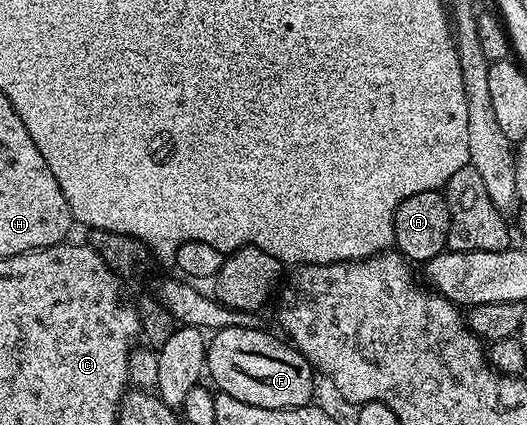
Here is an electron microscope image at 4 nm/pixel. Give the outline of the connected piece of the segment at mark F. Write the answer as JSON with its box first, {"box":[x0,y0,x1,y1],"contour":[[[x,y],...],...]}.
{"box":[205,326,315,409],"contour":[[[240,326],[217,330],[209,338],[206,351],[205,368],[208,370],[208,377],[210,375],[211,379],[218,384],[217,388],[221,392],[232,395],[232,399],[240,399],[256,407],[295,409],[301,405],[311,404],[313,397],[310,396],[314,393],[315,370],[293,345],[287,343],[281,336],[278,337],[273,337],[266,329],[248,330]]]}

